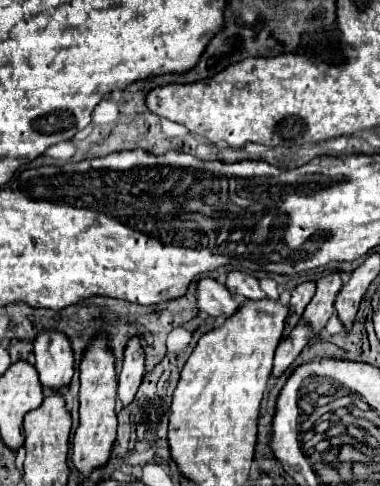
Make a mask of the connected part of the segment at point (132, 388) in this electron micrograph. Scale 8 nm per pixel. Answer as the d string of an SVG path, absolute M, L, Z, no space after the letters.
M132 338L126 346L126 356L122 362L122 372L118 378L118 398L122 406L128 406L134 400L134 394L144 376L144 354L138 338Z

